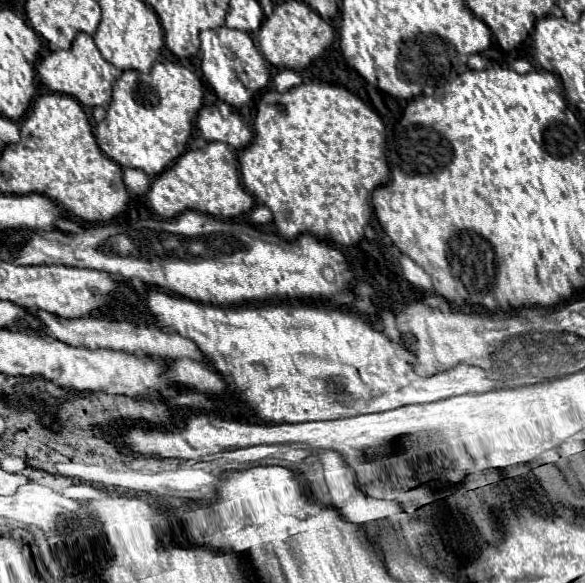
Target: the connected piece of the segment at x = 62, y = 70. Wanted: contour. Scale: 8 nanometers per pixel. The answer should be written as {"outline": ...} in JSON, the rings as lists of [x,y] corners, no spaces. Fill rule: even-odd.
{"outline":[[[79,34],[73,40],[73,46],[69,50],[57,50],[57,52],[51,52],[49,56],[45,56],[37,64],[37,74],[49,90],[59,92],[59,94],[69,94],[83,106],[93,108],[93,106],[111,104],[111,86],[117,80],[117,76],[121,74],[121,70],[117,70],[113,64],[103,60],[99,48],[95,46],[95,42],[89,34]]]}

